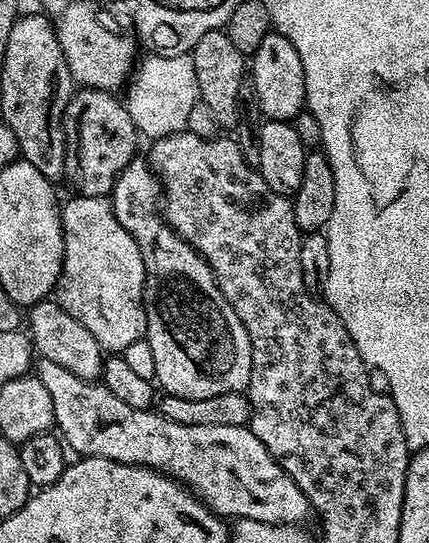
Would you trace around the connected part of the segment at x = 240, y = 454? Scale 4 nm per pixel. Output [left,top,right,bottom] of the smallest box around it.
[33,358,312,526]

